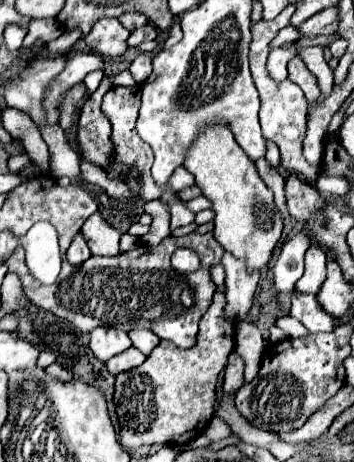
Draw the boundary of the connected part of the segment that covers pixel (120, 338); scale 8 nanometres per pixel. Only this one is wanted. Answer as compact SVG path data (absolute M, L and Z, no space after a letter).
M97 327L97 329L91 331L89 347L93 349L93 353L95 353L95 357L99 361L107 361L109 357L129 349L131 347L131 339L121 329L115 329L115 327Z

